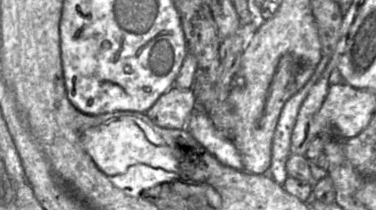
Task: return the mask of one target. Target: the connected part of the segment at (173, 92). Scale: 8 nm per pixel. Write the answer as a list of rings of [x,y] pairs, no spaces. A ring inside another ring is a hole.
[[[173,86],[162,94],[145,114],[159,127],[184,129],[196,107],[197,99],[192,88],[182,89]]]

